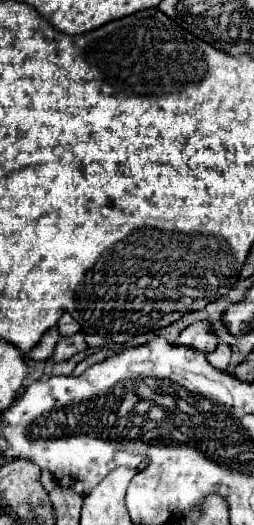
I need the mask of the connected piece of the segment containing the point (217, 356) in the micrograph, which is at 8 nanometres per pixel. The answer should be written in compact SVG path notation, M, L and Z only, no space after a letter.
M218 344L218 348L214 352L208 352L206 358L208 362L218 368L218 370L226 370L228 368L228 362L230 362L230 356L232 356L232 348L228 344Z

